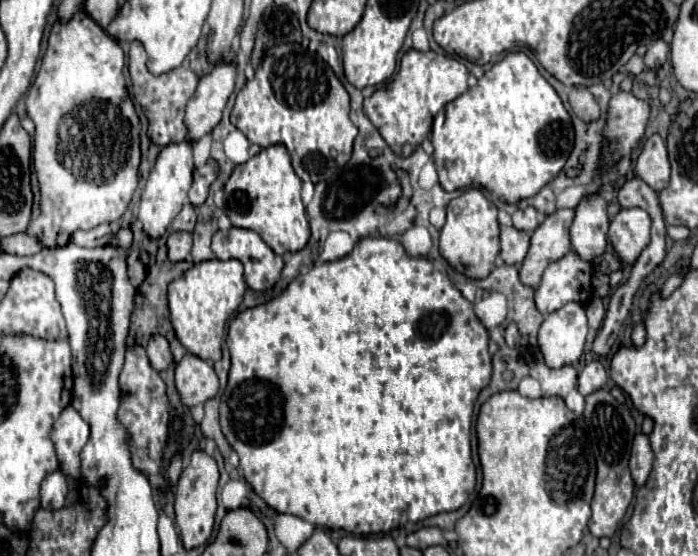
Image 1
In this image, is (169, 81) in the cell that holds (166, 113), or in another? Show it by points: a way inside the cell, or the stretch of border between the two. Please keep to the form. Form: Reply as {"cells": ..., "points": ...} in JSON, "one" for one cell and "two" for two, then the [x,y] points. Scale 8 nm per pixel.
{"cells":"one","points":[[165,97]]}

